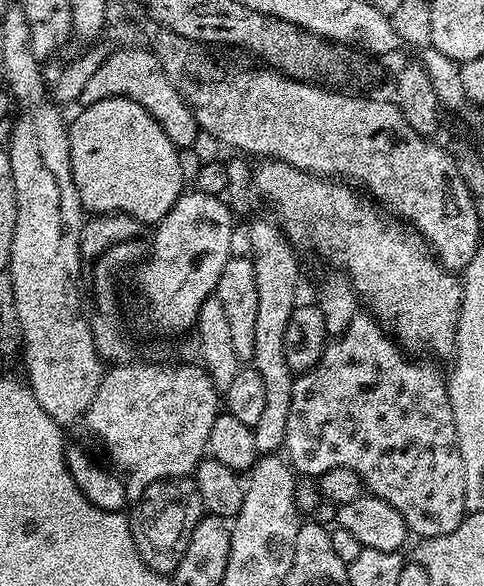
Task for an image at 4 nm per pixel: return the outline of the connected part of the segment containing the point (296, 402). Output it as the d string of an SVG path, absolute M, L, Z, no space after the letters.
M358 313L342 334L335 336L327 345L314 369L299 372L292 380L290 393L290 417L286 417L286 437L283 450L293 472L300 475L319 477L326 469L354 469L365 488L382 501L394 505L402 513L409 532L420 539L433 539L439 535L449 535L458 529L466 514L466 465L462 465L462 453L458 449L458 433L454 425L454 409L450 405L450 393L445 372L440 372L432 363L415 363L404 348L371 313Z

